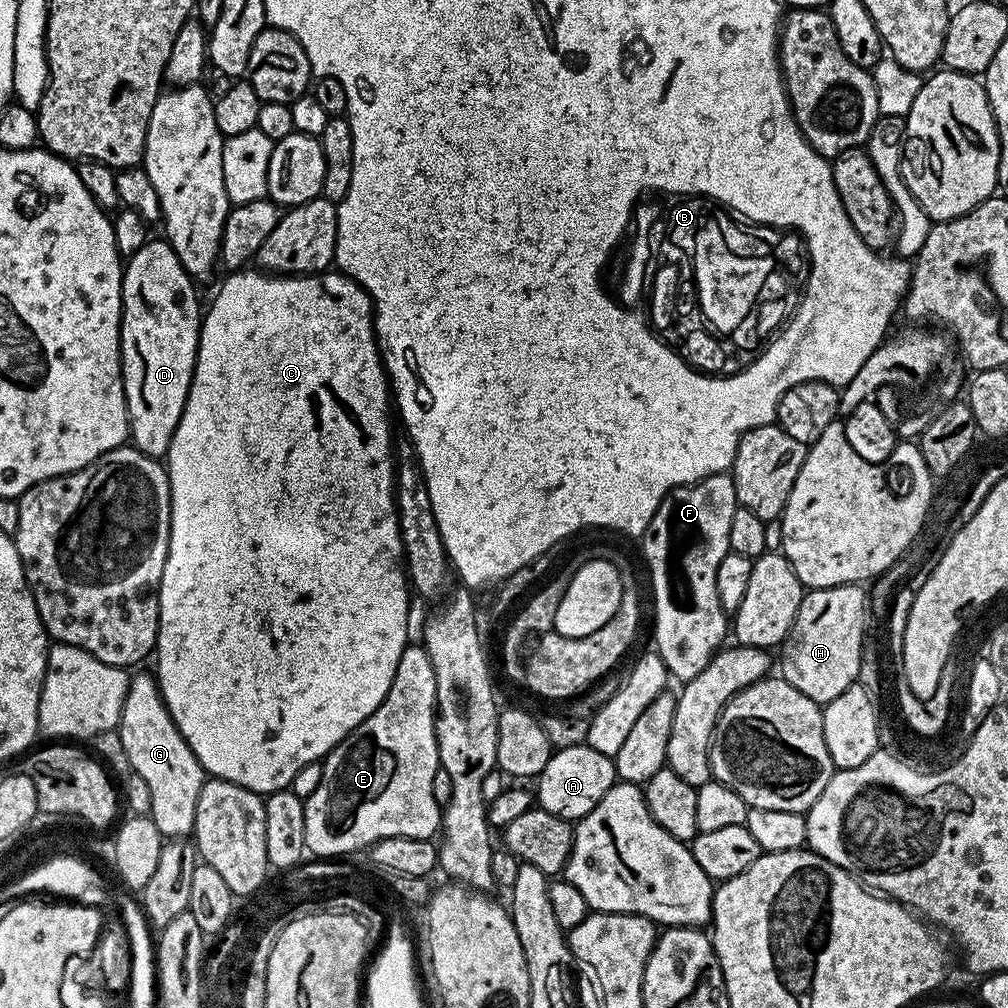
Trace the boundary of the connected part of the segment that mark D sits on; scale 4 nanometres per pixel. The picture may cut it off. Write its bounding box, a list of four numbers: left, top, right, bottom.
[120,239,202,458]

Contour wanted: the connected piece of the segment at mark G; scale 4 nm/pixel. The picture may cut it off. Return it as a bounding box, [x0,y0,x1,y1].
[118,671,206,837]

